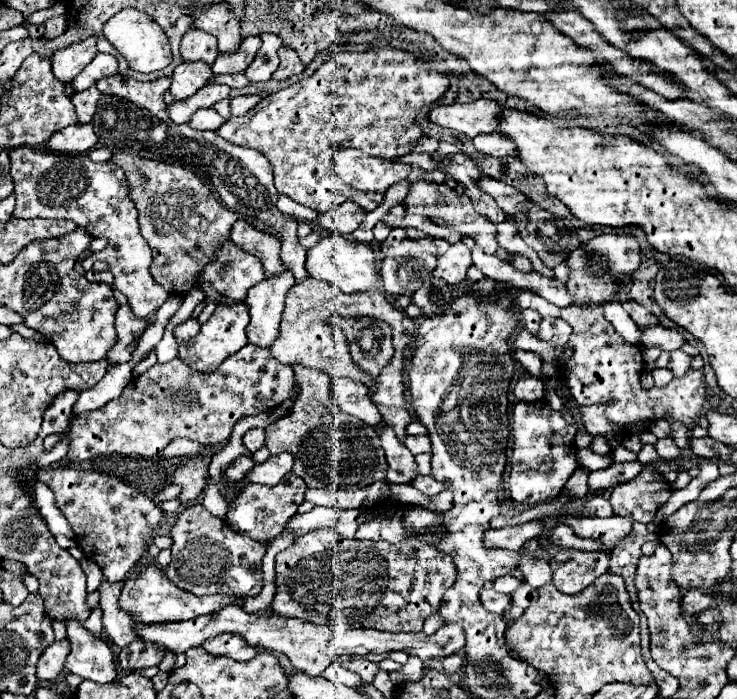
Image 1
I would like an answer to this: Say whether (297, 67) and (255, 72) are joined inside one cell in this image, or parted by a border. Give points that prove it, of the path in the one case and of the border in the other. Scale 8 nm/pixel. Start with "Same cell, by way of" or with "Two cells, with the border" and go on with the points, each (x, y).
Two cells, with the border (272, 79), (272, 74), (278, 69), (278, 66), (280, 65), (278, 50), (283, 45)

